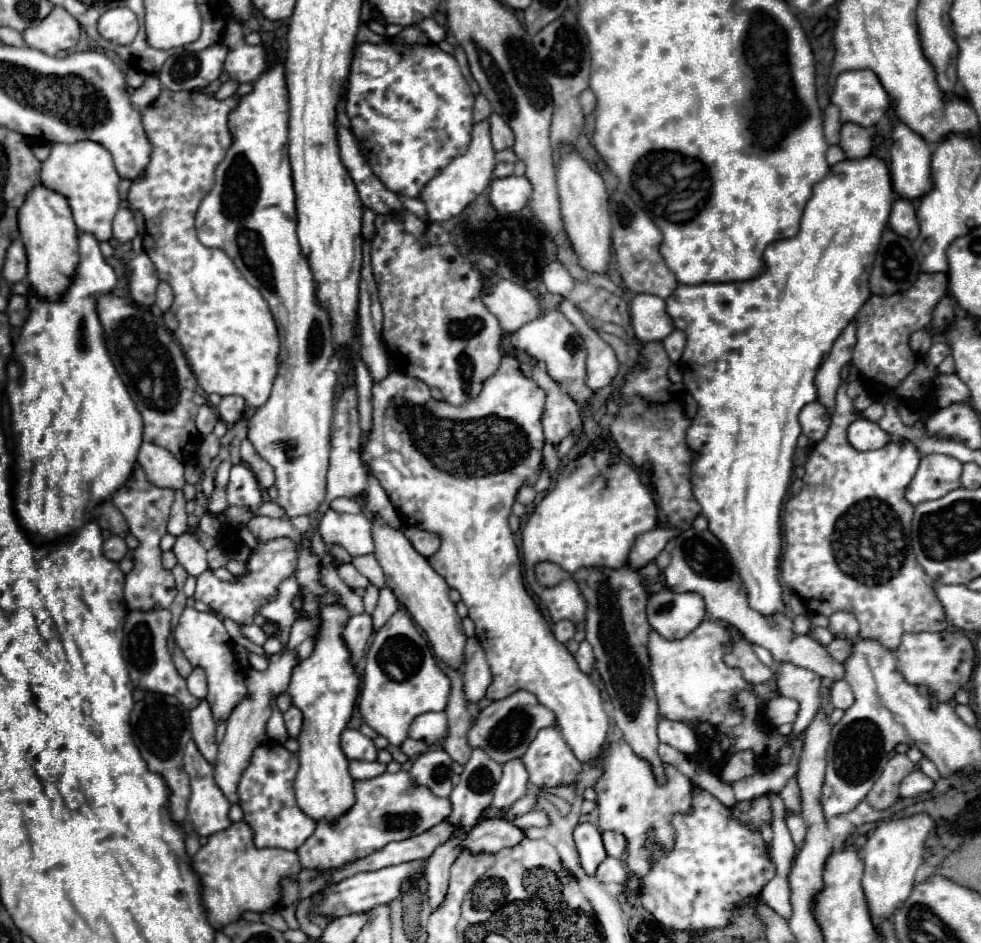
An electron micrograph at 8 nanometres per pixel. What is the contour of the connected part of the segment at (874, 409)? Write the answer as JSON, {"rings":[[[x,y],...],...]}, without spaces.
{"rings":[[[874,401],[868,409],[862,411],[862,417],[868,419],[868,421],[876,421],[876,419],[882,417],[882,413],[884,413],[884,405],[880,401]]]}

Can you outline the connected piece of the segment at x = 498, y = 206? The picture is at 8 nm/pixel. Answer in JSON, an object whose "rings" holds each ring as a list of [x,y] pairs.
{"rings":[[[504,177],[492,179],[490,183],[490,205],[500,213],[520,211],[532,195],[532,187],[526,177]]]}

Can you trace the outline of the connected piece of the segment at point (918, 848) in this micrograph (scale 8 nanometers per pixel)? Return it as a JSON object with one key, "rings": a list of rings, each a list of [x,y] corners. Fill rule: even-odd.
{"rings":[[[910,815],[910,817],[900,817],[900,819],[890,819],[882,825],[876,827],[876,831],[868,837],[864,849],[862,849],[862,859],[864,859],[864,879],[862,887],[866,893],[866,901],[872,913],[872,919],[876,927],[882,923],[882,919],[892,917],[892,913],[908,899],[912,885],[914,885],[914,875],[916,869],[924,861],[924,841],[932,829],[934,821],[930,815]]]}

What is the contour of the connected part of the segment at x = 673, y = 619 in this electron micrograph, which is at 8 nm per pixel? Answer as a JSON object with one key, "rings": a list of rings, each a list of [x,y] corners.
{"rings":[[[668,587],[650,593],[646,617],[650,627],[666,639],[684,639],[704,619],[704,599],[698,593],[678,595]]]}

